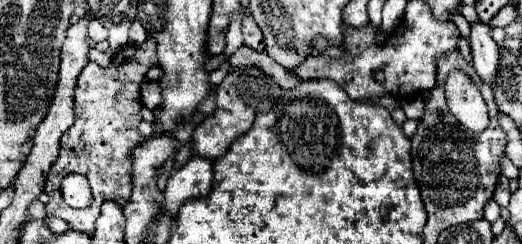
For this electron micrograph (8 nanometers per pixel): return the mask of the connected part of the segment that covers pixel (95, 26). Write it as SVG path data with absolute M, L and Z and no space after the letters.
M91 19L91 23L89 23L89 39L93 43L99 43L99 41L105 41L107 39L107 29L103 27L101 21Z

